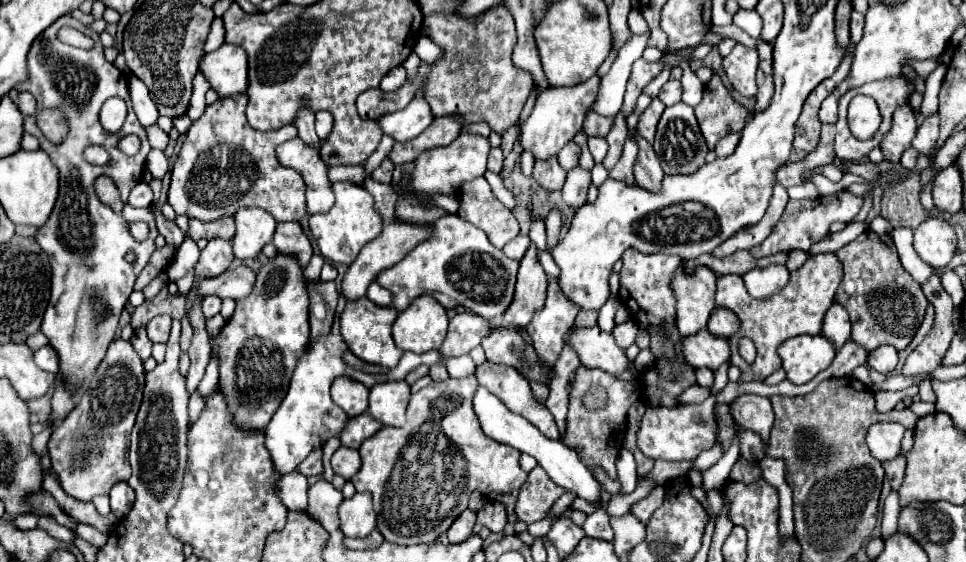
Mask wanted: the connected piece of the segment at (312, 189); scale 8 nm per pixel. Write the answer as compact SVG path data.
M292 138L276 148L282 166L298 170L306 182L306 214L324 214L334 206L332 188L326 176L328 164L322 162L318 152L304 146L300 138Z

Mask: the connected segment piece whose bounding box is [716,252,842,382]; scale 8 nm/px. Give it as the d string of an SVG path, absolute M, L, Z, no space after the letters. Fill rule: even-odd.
M816 254L810 256L798 270L790 272L790 282L772 294L766 300L756 300L748 296L742 276L726 274L718 278L718 292L716 292L716 304L722 308L730 308L740 318L740 330L728 338L732 358L730 364L738 366L742 370L740 382L764 382L772 372L780 370L780 358L776 354L776 348L794 336L800 334L820 334L822 332L822 318L826 308L834 302L834 292L842 280L842 264L836 254ZM740 338L752 338L758 356L754 364L746 364L738 354L738 340Z

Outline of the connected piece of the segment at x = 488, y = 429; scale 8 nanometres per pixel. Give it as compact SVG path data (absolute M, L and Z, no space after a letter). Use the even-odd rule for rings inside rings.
M478 386L476 388L476 394L474 394L474 412L480 420L480 426L484 430L486 436L494 438L496 442L502 442L502 444L508 444L508 446L514 446L516 450L524 452L524 454L530 454L538 460L538 464L546 470L546 474L562 488L566 490L572 490L576 492L576 496L592 502L592 504L598 504L600 502L600 484L594 480L592 472L588 472L588 468L584 468L584 464L580 464L580 458L574 450L568 450L560 440L550 440L546 438L536 426L532 426L526 418L514 414L512 410L506 408L506 404L494 396L486 386Z

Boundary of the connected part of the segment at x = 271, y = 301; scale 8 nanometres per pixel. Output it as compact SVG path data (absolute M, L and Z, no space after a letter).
M278 254L256 274L252 296L236 302L234 316L224 324L210 346L218 348L220 382L232 422L248 430L266 430L276 408L282 404L294 368L310 342L308 292L302 268L294 258Z

